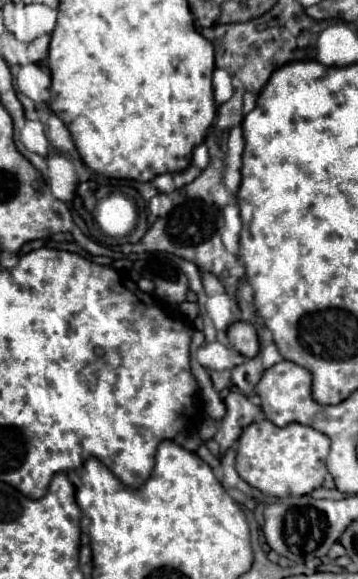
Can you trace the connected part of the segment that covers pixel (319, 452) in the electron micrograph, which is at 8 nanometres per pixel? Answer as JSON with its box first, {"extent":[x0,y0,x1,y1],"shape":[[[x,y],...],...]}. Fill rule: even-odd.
{"extent":[236,419,330,497],"shape":[[[268,419],[252,423],[238,439],[236,471],[252,487],[274,497],[302,497],[322,487],[326,477],[326,459],[330,451],[329,438],[300,423],[276,427]]]}

